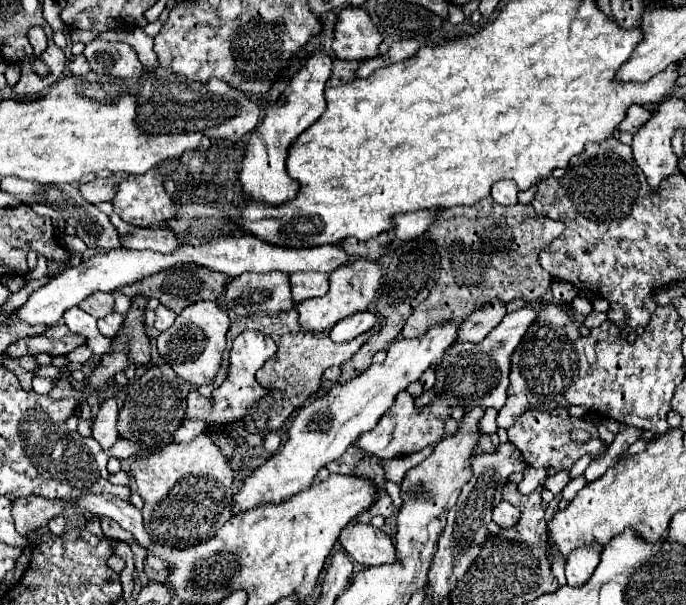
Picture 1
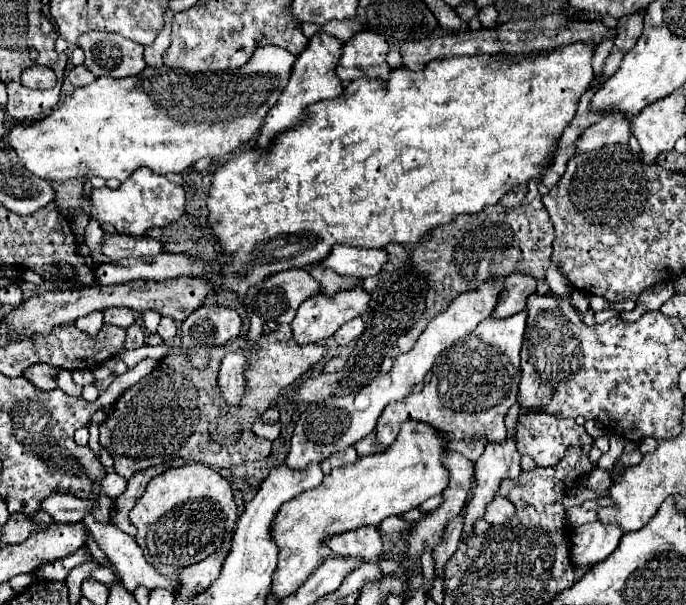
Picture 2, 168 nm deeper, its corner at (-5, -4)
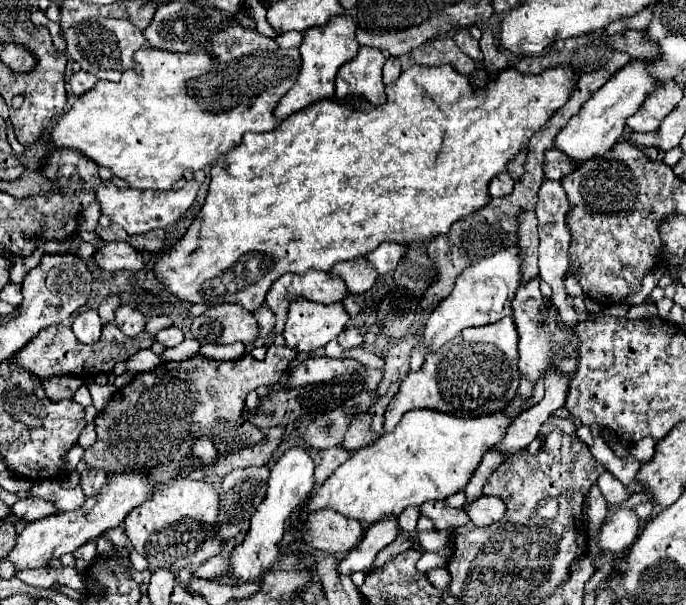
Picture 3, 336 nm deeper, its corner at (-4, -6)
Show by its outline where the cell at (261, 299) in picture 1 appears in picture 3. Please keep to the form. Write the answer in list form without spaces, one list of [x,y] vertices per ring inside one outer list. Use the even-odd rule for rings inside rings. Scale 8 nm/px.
[[[312,268],[306,274],[280,276],[268,290],[266,304],[276,314],[276,324],[278,324],[278,330],[282,332],[284,320],[286,320],[286,308],[288,308],[290,300],[300,296],[304,300],[332,304],[332,302],[342,302],[348,294],[350,294],[350,290],[346,288],[346,284],[340,276],[332,276],[328,272]]]

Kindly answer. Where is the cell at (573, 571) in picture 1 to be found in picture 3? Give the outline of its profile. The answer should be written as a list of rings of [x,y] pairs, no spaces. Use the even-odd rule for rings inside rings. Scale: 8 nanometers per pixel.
[[[620,508],[616,512],[610,512],[606,522],[602,524],[602,532],[598,534],[598,546],[602,552],[618,554],[634,544],[638,538],[640,518],[632,508]]]

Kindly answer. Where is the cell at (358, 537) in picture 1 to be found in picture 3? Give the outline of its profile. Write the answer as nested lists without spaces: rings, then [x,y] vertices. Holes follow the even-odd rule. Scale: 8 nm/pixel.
[[[316,510],[310,512],[300,528],[302,542],[310,548],[338,554],[338,552],[350,552],[360,536],[362,526],[354,518],[346,518],[334,510]]]

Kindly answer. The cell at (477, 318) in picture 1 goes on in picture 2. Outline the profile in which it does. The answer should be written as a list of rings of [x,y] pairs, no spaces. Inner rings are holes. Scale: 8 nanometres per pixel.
[[[511,274],[505,278],[503,294],[497,298],[497,306],[491,318],[509,318],[521,310],[525,310],[525,302],[529,294],[535,292],[535,278],[527,278],[525,274]]]

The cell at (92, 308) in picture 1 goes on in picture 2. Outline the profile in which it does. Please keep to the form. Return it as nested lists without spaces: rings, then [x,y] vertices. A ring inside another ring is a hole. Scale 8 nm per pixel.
[[[113,306],[113,308],[103,310],[103,320],[105,320],[105,324],[113,324],[113,326],[119,326],[119,328],[129,328],[135,322],[135,316],[133,316],[131,310],[127,310],[123,306]]]

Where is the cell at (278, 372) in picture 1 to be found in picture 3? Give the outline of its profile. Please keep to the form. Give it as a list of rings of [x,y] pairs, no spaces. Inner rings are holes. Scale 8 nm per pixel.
[[[280,334],[266,350],[264,360],[256,360],[250,354],[238,360],[212,360],[198,354],[182,362],[162,362],[154,370],[140,372],[130,384],[118,388],[108,406],[96,416],[98,438],[84,452],[82,460],[90,468],[104,468],[106,472],[130,472],[186,458],[198,436],[210,436],[224,454],[260,444],[264,434],[242,420],[246,394],[260,384],[278,384],[294,354],[292,348],[286,348]]]

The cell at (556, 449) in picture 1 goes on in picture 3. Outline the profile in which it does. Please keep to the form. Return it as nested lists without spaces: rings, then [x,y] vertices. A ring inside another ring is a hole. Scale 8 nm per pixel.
[[[550,416],[550,420],[546,420],[546,424],[542,424],[538,436],[544,440],[554,428],[560,428],[562,432],[566,432],[570,436],[574,436],[574,432],[576,432],[576,426],[574,426],[572,418],[556,418],[556,416]]]

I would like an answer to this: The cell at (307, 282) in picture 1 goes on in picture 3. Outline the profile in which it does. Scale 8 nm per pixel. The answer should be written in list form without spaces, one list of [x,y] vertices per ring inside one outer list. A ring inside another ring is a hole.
[[[354,258],[354,260],[340,262],[332,268],[332,272],[342,276],[342,280],[346,280],[346,286],[350,288],[352,294],[368,292],[378,278],[376,268],[366,258]]]

